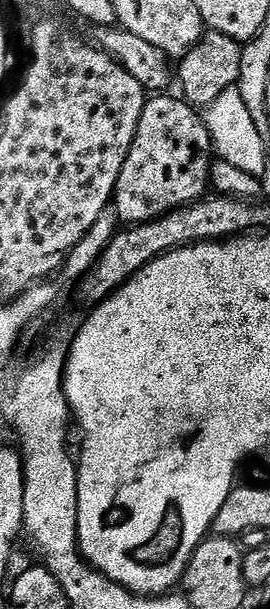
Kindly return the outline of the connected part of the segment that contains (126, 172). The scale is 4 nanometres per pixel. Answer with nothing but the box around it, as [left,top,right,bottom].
[113,95,213,226]

